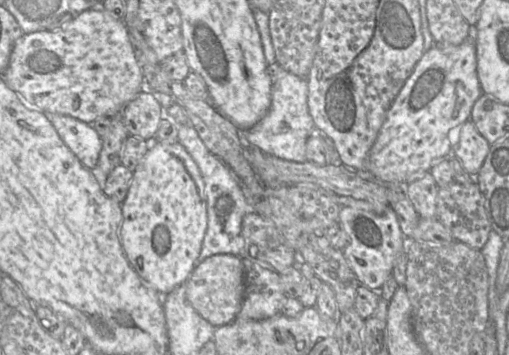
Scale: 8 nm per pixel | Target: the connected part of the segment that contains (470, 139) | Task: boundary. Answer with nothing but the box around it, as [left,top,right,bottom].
[452,119,490,177]

